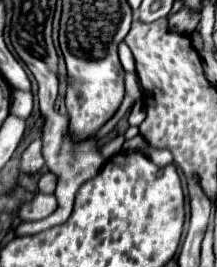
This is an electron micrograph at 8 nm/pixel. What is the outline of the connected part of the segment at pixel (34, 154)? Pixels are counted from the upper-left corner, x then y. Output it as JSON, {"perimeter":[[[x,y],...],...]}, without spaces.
{"perimeter":[[[33,141],[21,155],[19,171],[25,175],[35,175],[43,167],[43,155],[41,155],[41,141]]]}

